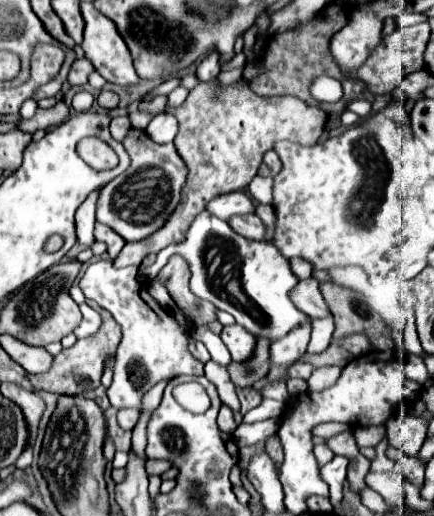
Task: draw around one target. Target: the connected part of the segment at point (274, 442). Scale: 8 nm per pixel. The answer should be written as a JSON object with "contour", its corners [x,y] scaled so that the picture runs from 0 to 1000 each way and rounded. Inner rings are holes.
{"contour":[[[638,843],[615,851],[615,878],[629,886],[629,893],[638,897],[638,909],[643,909],[643,901],[652,897],[652,866],[647,866],[647,855]]]}

